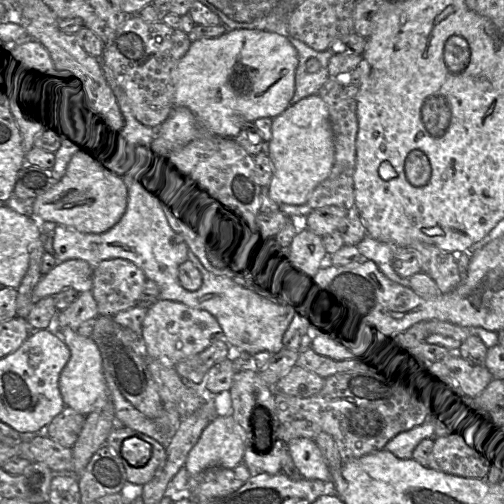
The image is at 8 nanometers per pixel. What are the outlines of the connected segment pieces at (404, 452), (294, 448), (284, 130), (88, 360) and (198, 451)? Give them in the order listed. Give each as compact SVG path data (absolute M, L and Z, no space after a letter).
M434 409L413 428L400 432L387 442L384 449L401 459L412 458L417 444L424 438L435 435L438 409Z
M295 438L287 444L287 447L304 479L333 483L329 468L314 439Z
M319 95L300 100L273 119L268 156L271 166L268 200L275 207L306 204L315 188L330 175L335 162L330 115Z
M70 327L61 328L59 332L70 349L70 359L60 374L60 393L66 407L71 407L86 416L96 409L102 408L109 400L101 353L91 336L82 336L77 330Z
M216 416L190 450L185 467L190 476L211 466L234 469L243 462L243 456L241 429L233 416Z

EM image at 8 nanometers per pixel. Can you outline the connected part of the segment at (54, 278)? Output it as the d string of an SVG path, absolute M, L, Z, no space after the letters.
M68 259L62 262L56 260L54 267L41 276L33 289L33 302L47 296L54 297L67 286L73 287L79 293L91 291L93 271L94 267L81 259Z

